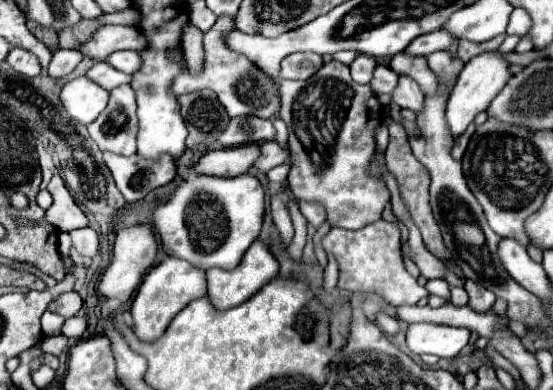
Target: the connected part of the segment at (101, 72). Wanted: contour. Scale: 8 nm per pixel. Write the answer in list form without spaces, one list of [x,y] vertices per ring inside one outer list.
[[[97,62],[93,68],[89,68],[85,72],[85,76],[91,78],[93,82],[97,82],[99,86],[103,86],[105,90],[111,90],[111,88],[115,88],[119,84],[129,84],[131,82],[129,74],[123,74],[123,72],[115,70],[107,62]]]

